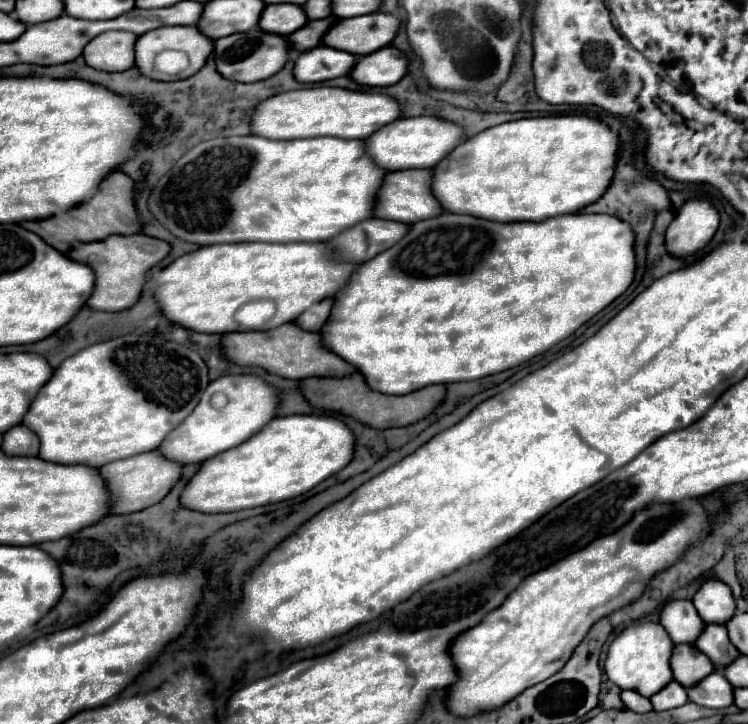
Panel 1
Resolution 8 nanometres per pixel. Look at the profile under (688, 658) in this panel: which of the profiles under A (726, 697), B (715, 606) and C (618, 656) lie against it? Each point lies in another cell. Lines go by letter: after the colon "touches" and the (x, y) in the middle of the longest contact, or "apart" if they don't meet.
A: touches (701, 679)
B: apart
C: touches (669, 662)

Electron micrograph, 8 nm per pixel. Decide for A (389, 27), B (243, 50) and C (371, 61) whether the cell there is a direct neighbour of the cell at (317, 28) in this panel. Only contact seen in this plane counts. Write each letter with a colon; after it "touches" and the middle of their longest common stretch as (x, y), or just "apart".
A: touches (326, 30)
B: touches (290, 44)
C: apart

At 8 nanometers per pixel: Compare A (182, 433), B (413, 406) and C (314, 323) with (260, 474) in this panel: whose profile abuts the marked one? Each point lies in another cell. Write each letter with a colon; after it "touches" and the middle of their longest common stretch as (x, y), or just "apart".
A: touches (239, 444)
B: touches (328, 412)
C: apart

